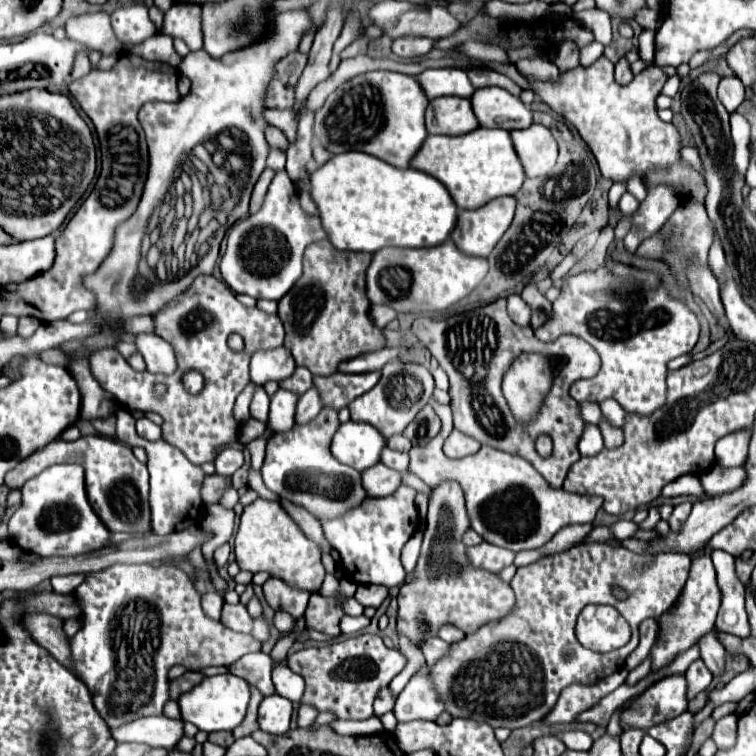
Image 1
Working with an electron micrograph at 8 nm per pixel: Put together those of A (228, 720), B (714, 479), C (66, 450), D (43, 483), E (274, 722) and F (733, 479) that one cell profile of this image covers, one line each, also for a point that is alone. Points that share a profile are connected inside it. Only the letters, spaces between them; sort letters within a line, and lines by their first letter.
A
B F
C
D
E

